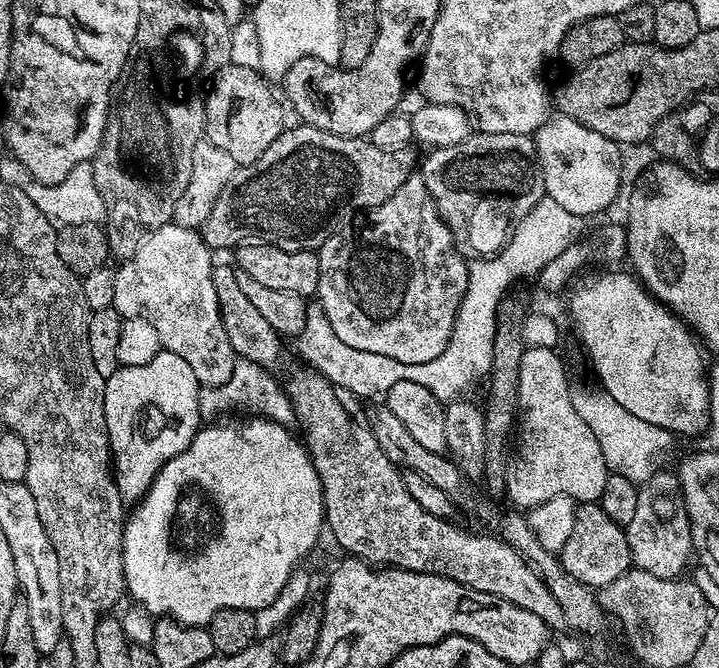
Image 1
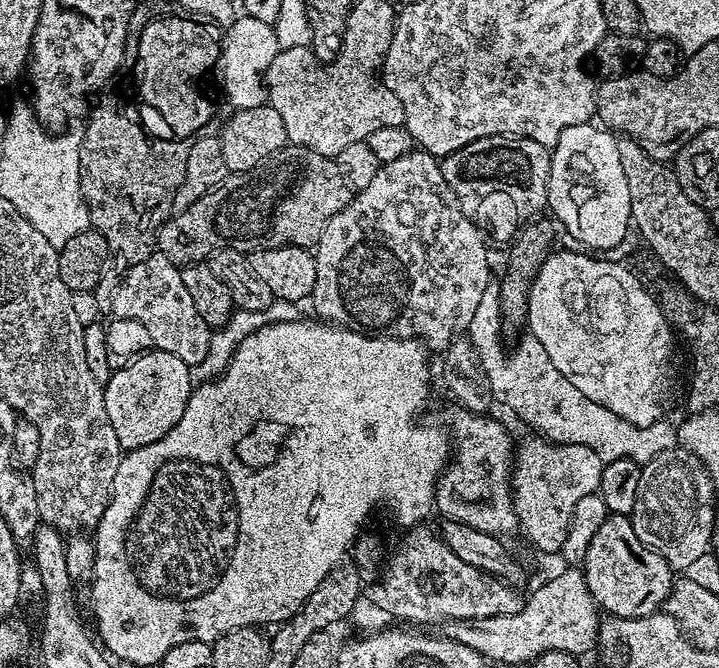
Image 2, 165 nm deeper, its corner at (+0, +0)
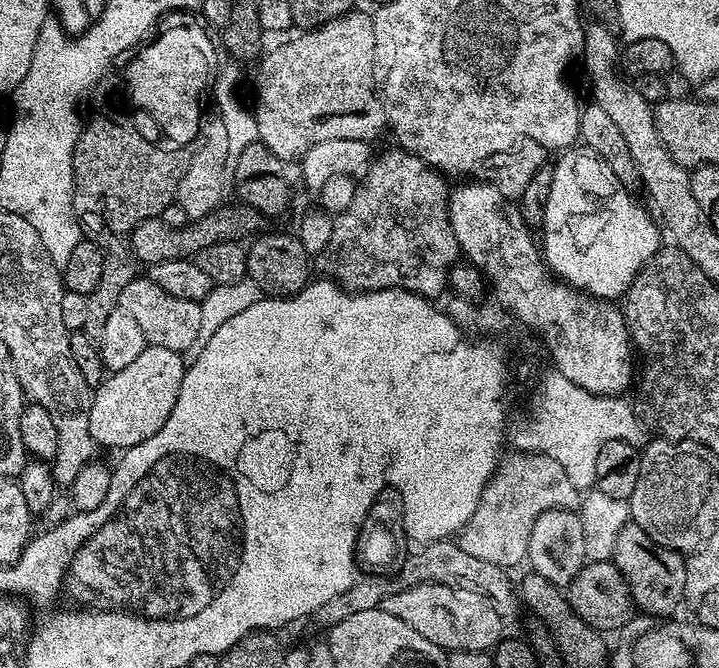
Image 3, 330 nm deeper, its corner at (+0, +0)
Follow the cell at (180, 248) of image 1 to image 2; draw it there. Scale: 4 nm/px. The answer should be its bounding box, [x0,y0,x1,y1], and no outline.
[111,254,213,366]

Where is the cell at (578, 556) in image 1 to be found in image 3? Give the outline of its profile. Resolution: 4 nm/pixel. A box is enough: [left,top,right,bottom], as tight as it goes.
[611,522,686,616]

